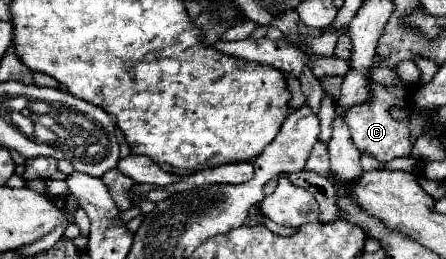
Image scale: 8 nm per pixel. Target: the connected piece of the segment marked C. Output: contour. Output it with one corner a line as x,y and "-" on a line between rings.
374,82
374,86
372,86
372,100
368,104
364,104
364,106
354,106
346,114
350,132
352,132
352,140
354,140
354,144
356,144
356,148
360,152
370,154
378,162
388,162
392,158
410,154
412,142
410,142
408,122
396,122
390,116
390,108
388,108
388,106
404,106
406,94
408,92
402,86
380,86
380,84

